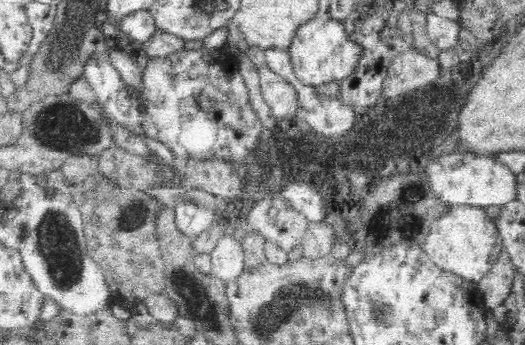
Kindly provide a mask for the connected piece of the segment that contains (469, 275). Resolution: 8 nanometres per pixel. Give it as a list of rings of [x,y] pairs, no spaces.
[[[453,206],[450,211],[437,217],[430,228],[422,243],[429,259],[445,272],[459,275],[472,284],[477,284],[493,269],[503,250],[498,229],[484,208]]]

